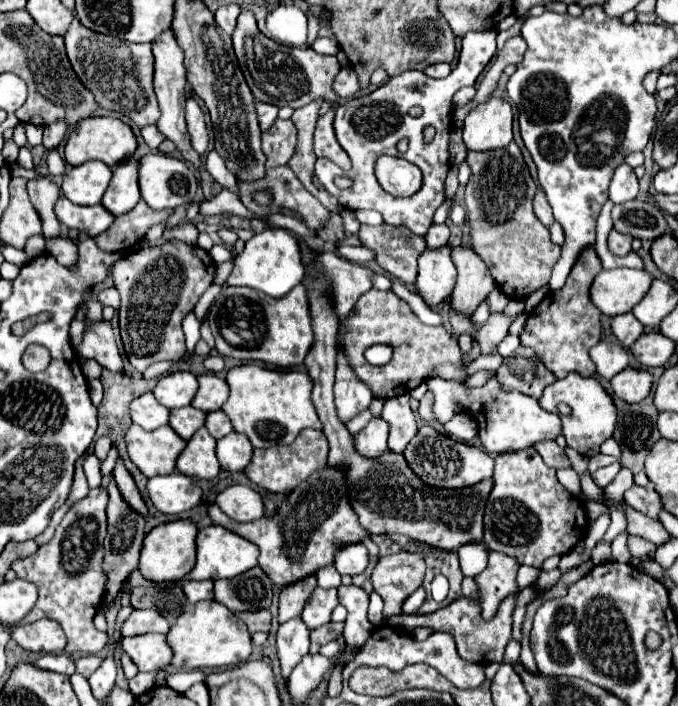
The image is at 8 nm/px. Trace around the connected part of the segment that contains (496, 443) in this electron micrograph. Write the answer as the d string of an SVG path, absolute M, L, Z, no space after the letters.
M434 378L428 382L428 390L434 394L434 414L440 424L452 420L458 408L470 414L478 422L478 438L486 452L504 454L508 450L524 450L544 440L556 440L562 434L560 416L546 412L536 398L526 396L518 390L506 392L496 378L486 380L480 388L468 388L464 380Z

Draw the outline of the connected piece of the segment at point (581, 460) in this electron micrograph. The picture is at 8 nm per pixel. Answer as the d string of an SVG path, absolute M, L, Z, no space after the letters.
M566 448L566 454L568 454L568 458L570 458L574 470L578 472L578 476L582 476L582 474L588 472L588 458L586 458L586 456L578 454L578 452L572 450L572 448Z

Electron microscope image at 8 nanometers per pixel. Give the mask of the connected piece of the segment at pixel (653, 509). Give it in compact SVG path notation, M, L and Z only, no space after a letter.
M636 484L626 492L626 504L630 504L634 510L638 510L650 518L658 518L658 512L662 508L660 496L654 490L648 490L648 488L642 488Z

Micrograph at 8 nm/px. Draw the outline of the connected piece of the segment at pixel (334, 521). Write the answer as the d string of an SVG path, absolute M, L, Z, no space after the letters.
M324 468L320 476L312 476L312 480L306 480L304 484L300 484L292 494L288 494L286 502L282 502L282 506L274 516L264 516L260 520L240 524L230 520L218 508L218 504L208 504L208 516L214 524L224 526L240 534L242 538L254 542L260 548L258 566L280 588L308 574L314 574L320 566L330 564L334 556L334 548L338 544L360 542L364 536L368 536L360 528L360 524L356 524L356 514L348 504L342 472L332 468Z

